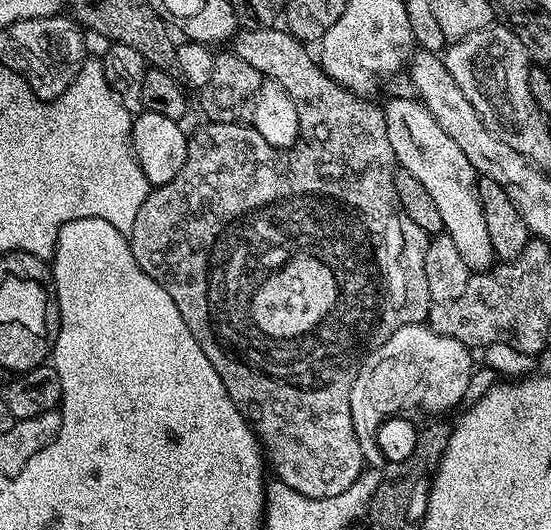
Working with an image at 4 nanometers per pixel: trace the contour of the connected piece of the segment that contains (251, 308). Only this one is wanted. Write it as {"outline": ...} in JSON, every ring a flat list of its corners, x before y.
{"outline":[[249,27,244,31,232,38,232,52,237,53,239,59,251,63,251,67,262,71,274,69,276,81,283,85,287,94,294,96,293,101,298,109,299,144,292,148,277,148,267,143,265,137,249,123,204,122,205,125,188,134,187,159,179,175,149,192,143,207,139,207,139,215,135,215,135,227,128,233,127,240,135,255,135,263,139,263,141,270,151,275,151,279,155,279,155,283,159,283,163,291,175,299,175,307,179,307,183,323,187,323,191,335,195,335,199,347,203,347,203,355,211,359,211,367,219,371,219,379,223,379,227,395,231,395,235,407,239,407,264,446,263,453,271,466,272,476,274,473,280,484,294,489,299,495,321,499,347,491,347,487,351,487,351,483,355,483,355,479,359,479,366,468,367,460,360,450,359,439,352,426,349,402,352,383,366,357,391,339,393,332,399,331,404,325,422,324,428,318,431,300,424,256,427,255,431,237,423,231,423,227,407,219,397,198,395,179,399,166,395,151,391,151,391,139,387,137,384,108,380,104,372,105,372,100,359,97,333,81,321,69,314,54,309,54,305,50,308,48,284,28]]}

